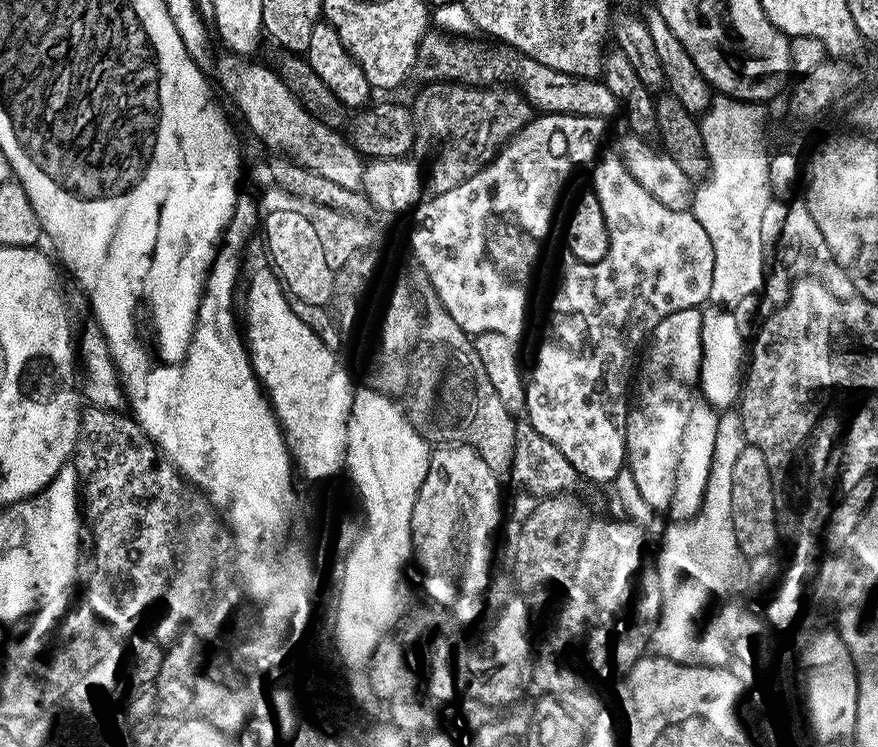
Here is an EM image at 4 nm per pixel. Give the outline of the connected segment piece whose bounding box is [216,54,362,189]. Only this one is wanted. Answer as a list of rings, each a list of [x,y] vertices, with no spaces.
[[[235,54],[224,55],[228,56],[220,56],[216,60],[216,76],[220,79],[221,86],[232,95],[232,100],[244,115],[249,130],[266,147],[273,148],[271,150],[273,153],[287,156],[289,160],[294,160],[296,163],[322,174],[322,178],[330,178],[330,182],[338,182],[338,186],[354,189],[361,187],[362,157],[360,153],[348,143],[337,129],[327,128],[322,122],[318,122],[318,118],[311,116],[300,104],[299,98],[284,85],[284,80],[280,77],[279,72],[273,70],[269,65],[268,69],[264,64],[248,64],[252,62]]]

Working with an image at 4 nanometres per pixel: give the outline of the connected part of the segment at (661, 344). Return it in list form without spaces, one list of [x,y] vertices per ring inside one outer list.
[[[686,308],[674,310],[674,314],[666,314],[666,318],[658,322],[647,341],[646,351],[638,368],[638,379],[634,384],[634,399],[628,409],[626,442],[634,480],[638,482],[638,490],[651,508],[658,514],[664,515],[665,512],[669,521],[688,520],[702,506],[714,458],[718,412],[709,404],[699,385],[700,363],[704,353],[700,337],[703,317],[704,313],[700,308]]]

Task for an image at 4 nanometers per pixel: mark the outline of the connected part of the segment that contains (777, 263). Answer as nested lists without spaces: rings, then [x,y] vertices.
[[[773,198],[762,214],[762,242],[766,257],[766,275],[763,295],[767,303],[779,306],[788,300],[794,281],[801,276],[814,276],[824,281],[838,298],[850,300],[856,296],[856,287],[845,268],[832,257],[832,251],[818,230],[818,222],[810,214],[807,203],[793,198],[789,201]]]

